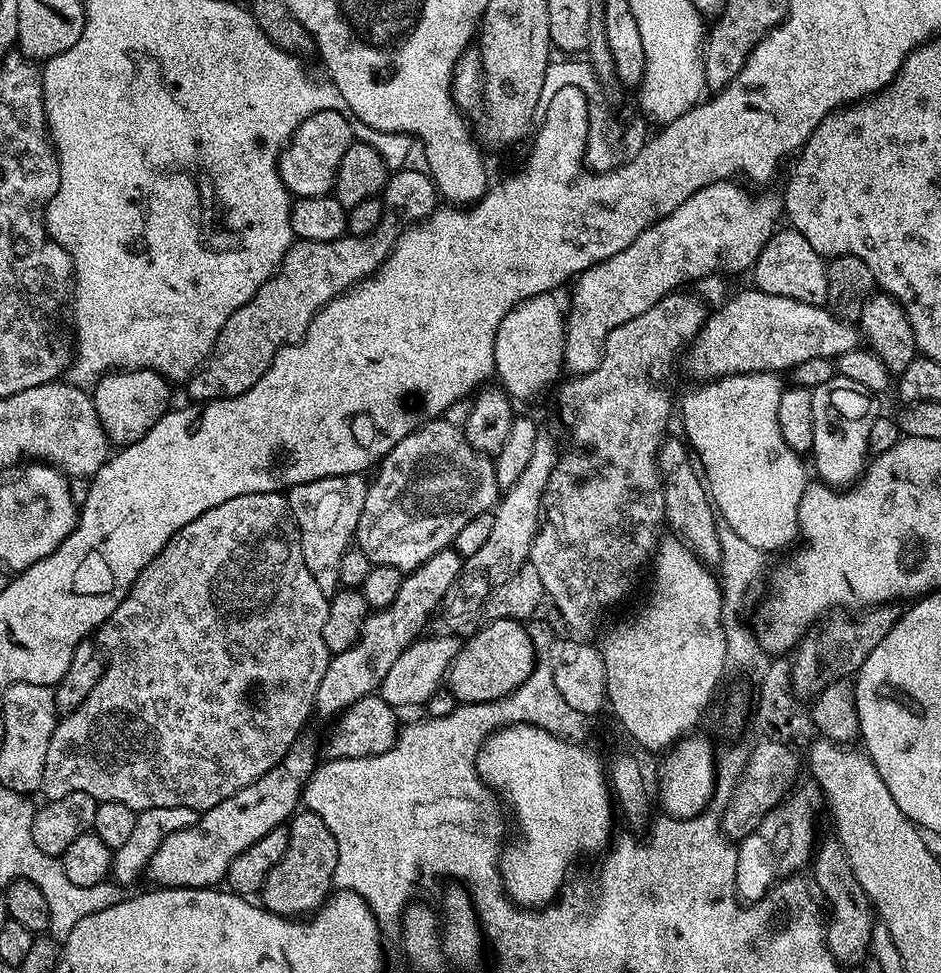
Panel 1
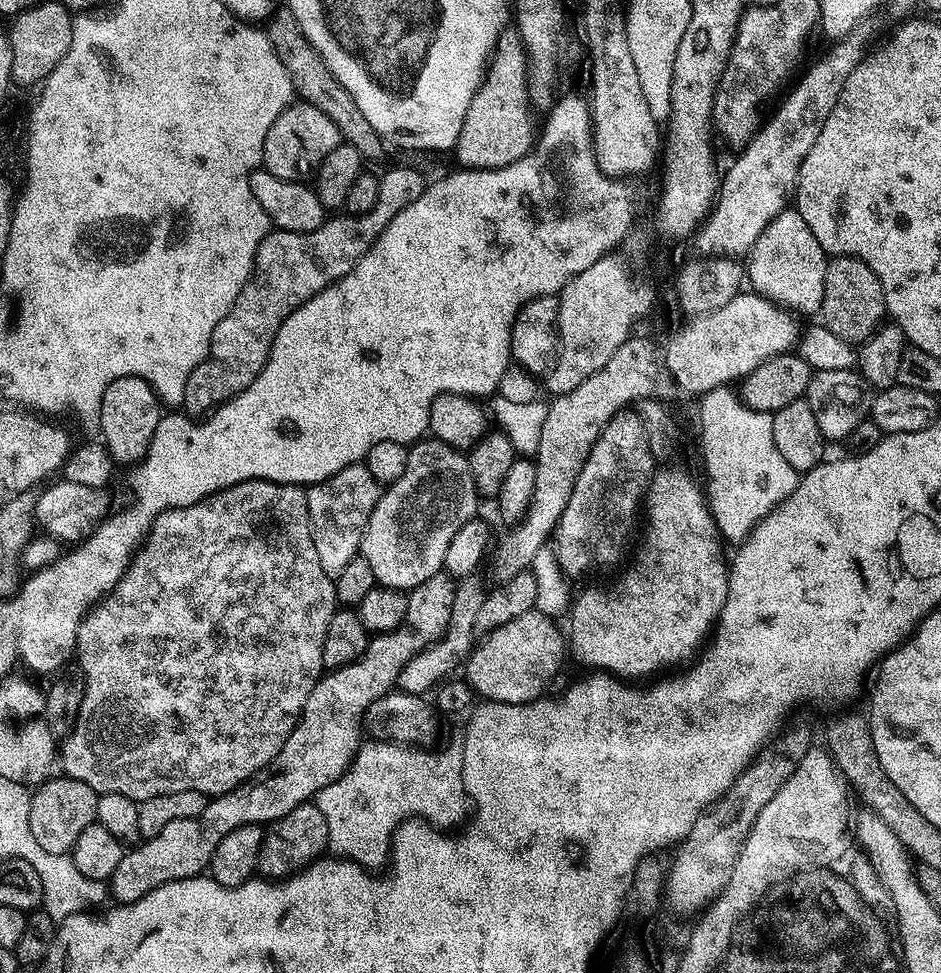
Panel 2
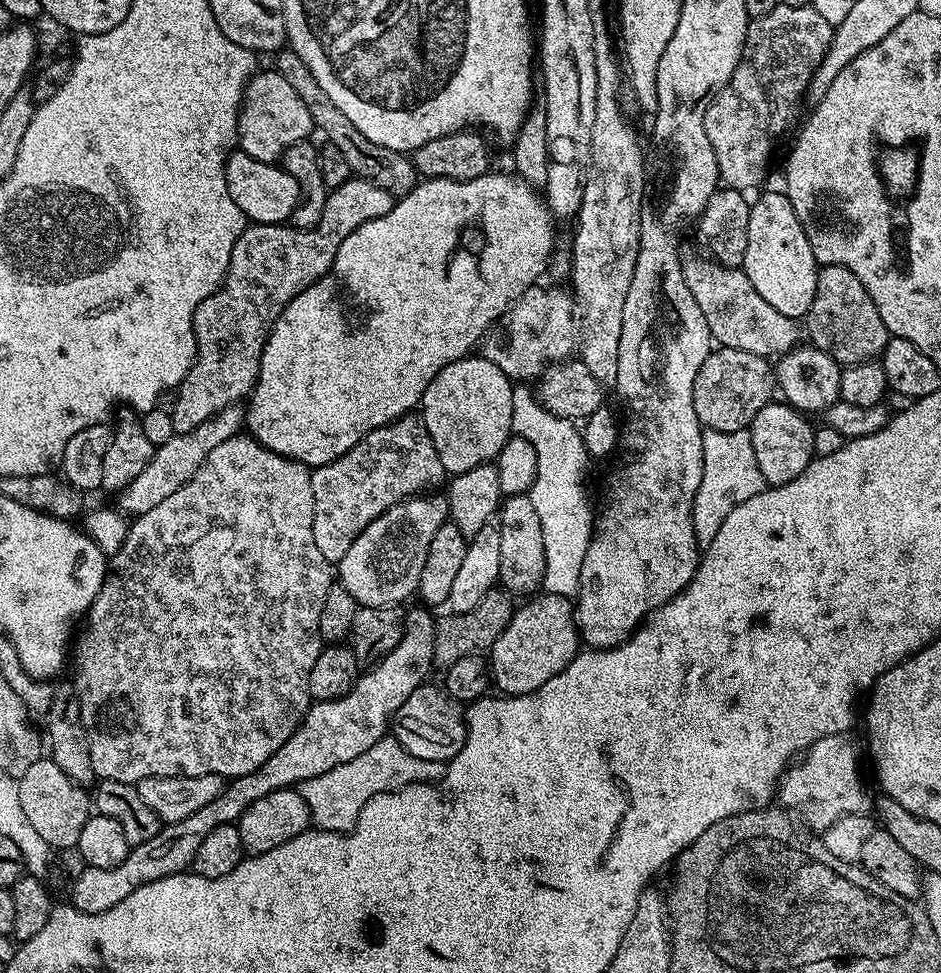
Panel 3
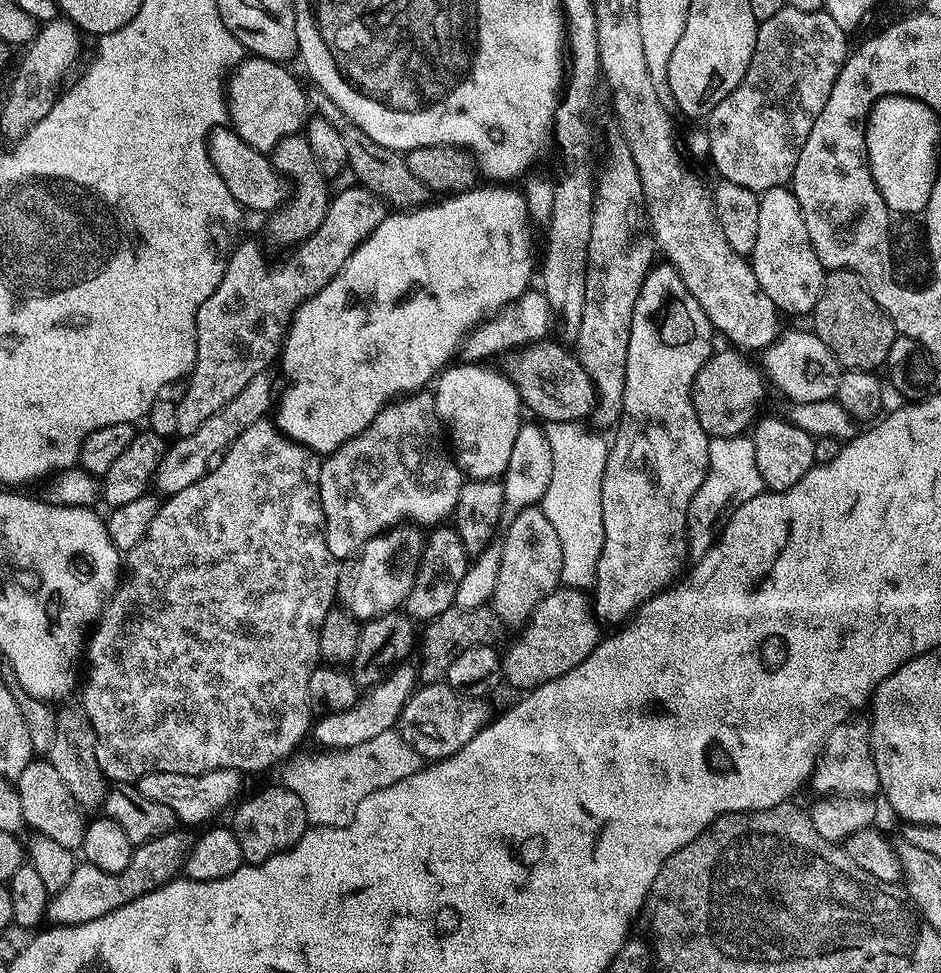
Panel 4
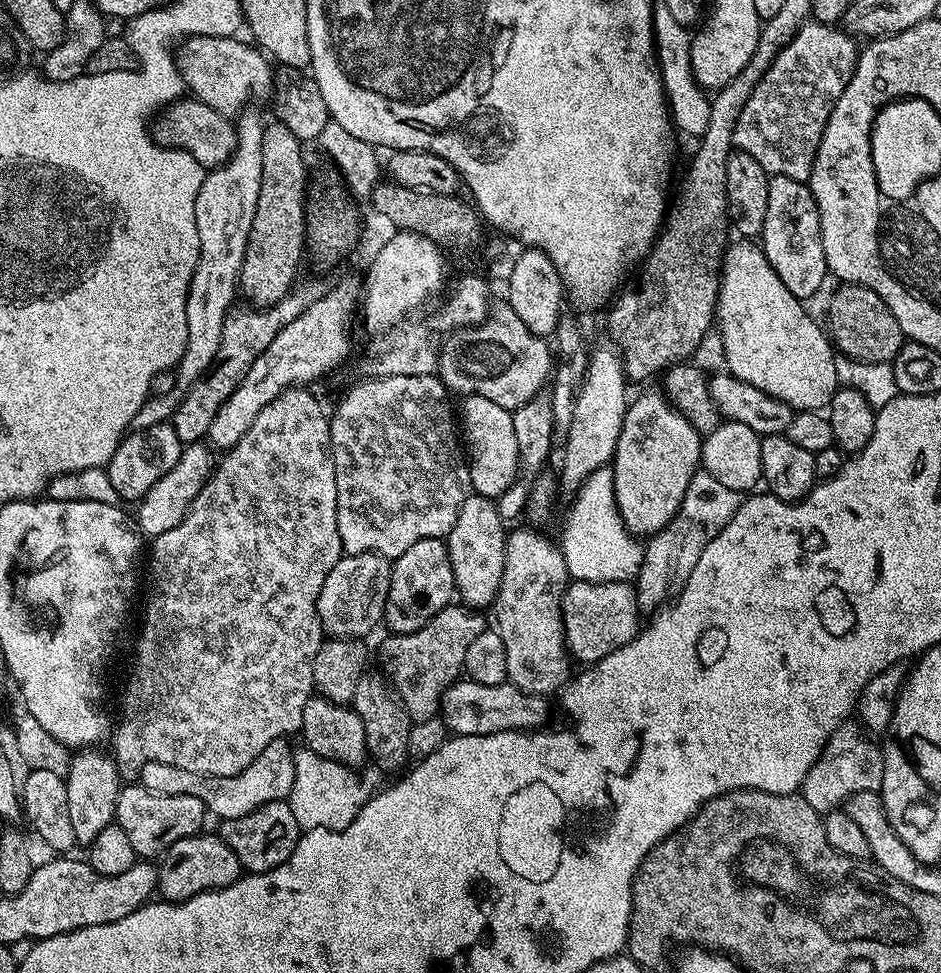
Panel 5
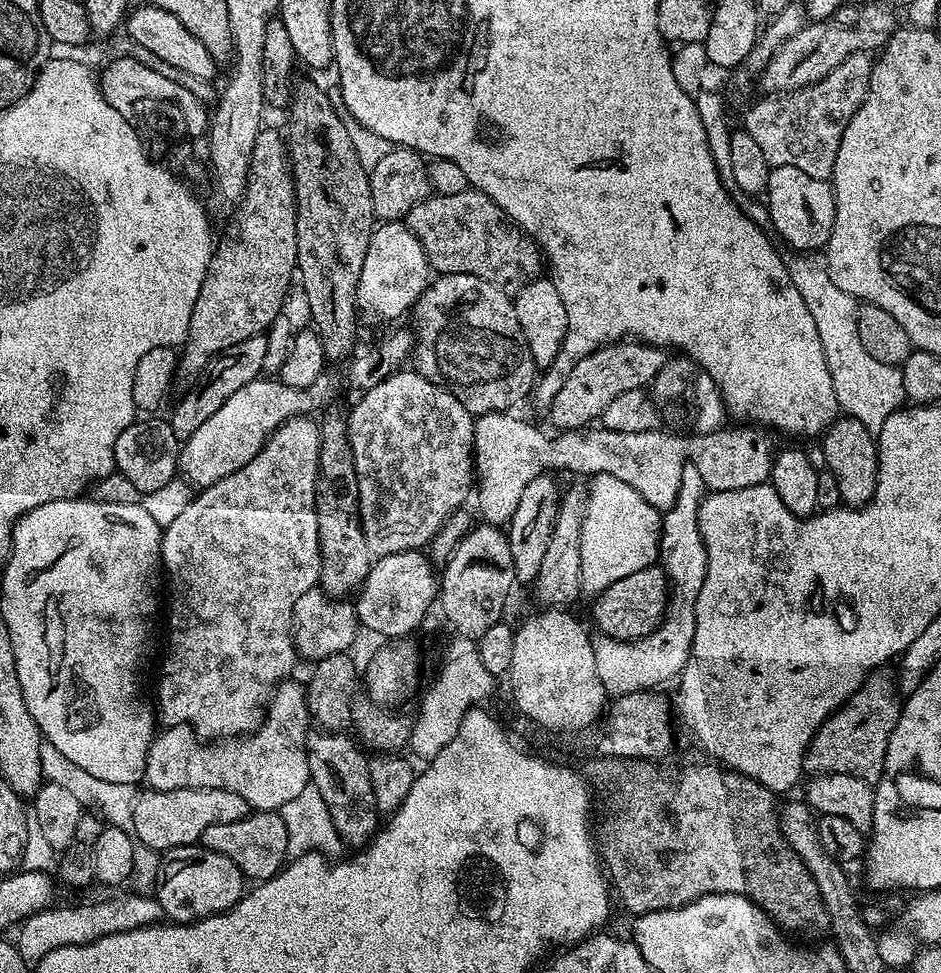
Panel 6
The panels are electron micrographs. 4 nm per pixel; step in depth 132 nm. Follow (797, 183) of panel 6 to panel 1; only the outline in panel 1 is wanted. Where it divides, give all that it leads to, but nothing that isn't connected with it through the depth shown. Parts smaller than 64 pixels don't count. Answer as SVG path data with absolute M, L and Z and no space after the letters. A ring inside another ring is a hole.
M788 226L785 229L785 232L777 230L772 233L762 254L756 259L755 287L771 296L794 298L798 302L817 306L827 305L828 270L825 257L818 255L814 246L810 246L810 242L806 242L806 238L802 238L802 234L798 234L795 228Z

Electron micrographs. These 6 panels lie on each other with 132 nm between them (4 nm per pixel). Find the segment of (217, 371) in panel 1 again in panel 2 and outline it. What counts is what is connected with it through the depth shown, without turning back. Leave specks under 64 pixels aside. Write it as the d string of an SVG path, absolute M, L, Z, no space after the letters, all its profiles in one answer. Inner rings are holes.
M392 168L381 178L380 185L376 188L376 205L366 209L361 216L336 214L333 215L336 216L333 220L332 217L325 219L324 224L318 226L318 230L313 232L269 231L268 236L256 248L256 261L252 267L252 275L242 286L226 318L222 318L222 322L214 326L212 345L207 358L194 370L194 374L190 374L190 382L186 382L183 411L189 417L204 418L227 400L233 400L235 396L245 392L266 366L268 355L274 346L274 338L282 322L286 322L286 318L290 318L290 314L294 314L298 306L314 298L314 294L318 294L334 281L341 280L364 257L366 250L370 250L372 243L380 237L382 230L386 230L386 226L390 226L392 219L424 193L425 187L426 179L424 180L423 174L418 169Z

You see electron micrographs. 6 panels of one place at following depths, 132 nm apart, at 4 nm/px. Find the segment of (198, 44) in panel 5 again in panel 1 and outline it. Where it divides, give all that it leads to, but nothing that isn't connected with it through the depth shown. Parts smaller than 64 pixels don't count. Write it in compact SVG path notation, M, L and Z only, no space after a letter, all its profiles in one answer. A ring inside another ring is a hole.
M322 110L318 114L310 114L310 118L298 126L276 161L282 182L293 197L327 196L335 189L338 166L342 166L346 150L354 143L351 123L353 121L344 112Z

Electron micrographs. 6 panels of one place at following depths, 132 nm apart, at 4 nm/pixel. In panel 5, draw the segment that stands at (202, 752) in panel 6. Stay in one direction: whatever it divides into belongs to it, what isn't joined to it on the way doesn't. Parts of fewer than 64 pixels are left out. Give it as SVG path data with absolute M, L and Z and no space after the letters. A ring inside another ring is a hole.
M277 742L266 746L246 770L242 770L233 776L205 776L198 772L182 770L178 766L170 766L161 760L148 760L140 768L138 777L139 784L146 790L157 792L158 794L190 794L203 802L205 809L216 816L220 816L221 821L230 818L238 818L242 814L250 814L258 810L266 802L274 802L278 796L276 792L255 792L252 784L284 784L291 785L294 778L294 764L292 762L292 752L287 748L287 743Z

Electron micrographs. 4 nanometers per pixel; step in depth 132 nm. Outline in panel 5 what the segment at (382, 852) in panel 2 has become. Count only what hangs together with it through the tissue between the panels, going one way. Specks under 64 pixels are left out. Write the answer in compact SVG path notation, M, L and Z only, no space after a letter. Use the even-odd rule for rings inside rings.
M300 746L292 752L294 778L287 789L286 799L290 810L294 810L294 818L298 818L298 826L302 830L325 828L341 832L360 812L360 807L371 800L377 791L381 773L375 767L368 766L359 776L355 767L339 764L336 760L322 758L322 754L314 754L306 746Z

